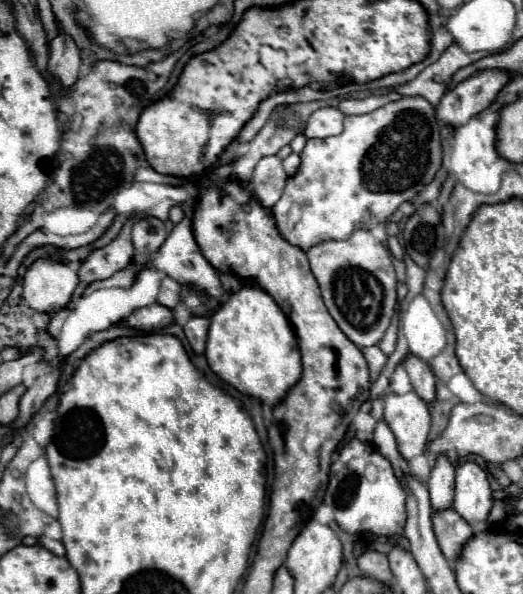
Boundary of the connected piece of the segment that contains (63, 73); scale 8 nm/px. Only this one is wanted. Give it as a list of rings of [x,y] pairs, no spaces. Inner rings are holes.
[[[60,33],[60,35],[56,35],[50,41],[48,71],[62,81],[64,89],[72,87],[74,81],[78,79],[78,71],[80,71],[80,49],[76,47],[76,43],[74,43],[74,39],[70,35]]]

